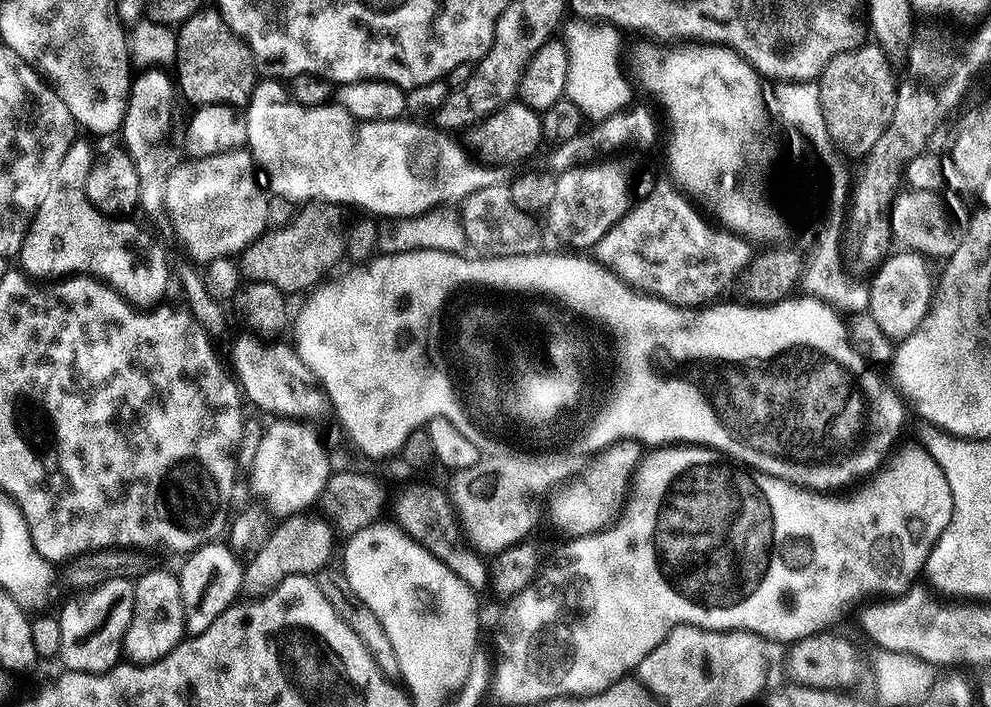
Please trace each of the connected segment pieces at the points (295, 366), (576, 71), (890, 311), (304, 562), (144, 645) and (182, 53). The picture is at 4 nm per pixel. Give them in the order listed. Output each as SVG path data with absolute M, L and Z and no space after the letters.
M243 334L232 344L231 371L238 381L249 405L257 404L276 418L303 418L316 422L319 416L329 415L330 405L324 389L296 355L295 347L284 342L265 342L251 334Z
M600 22L572 23L576 24L570 25L568 29L565 27L565 32L562 32L570 58L570 70L566 74L566 98L574 102L574 106L578 106L578 110L582 110L589 121L599 122L633 103L633 81L624 77L624 68L620 65L621 33Z
M911 250L893 251L875 269L876 277L870 281L869 302L867 311L876 323L881 337L889 336L893 342L899 342L914 334L918 326L926 318L932 306L934 295L934 274L929 257Z
M307 511L297 512L294 516L285 516L279 521L280 524L269 531L266 542L257 552L251 553L250 559L244 564L244 587L243 595L248 598L259 598L272 589L277 588L283 580L291 576L312 576L319 574L329 567L332 560L332 551L336 548L337 533L323 515L310 516Z
M175 571L172 572L148 572L134 584L134 606L130 626L124 635L123 655L133 664L152 664L161 660L166 654L170 654L185 639L184 607L182 606L182 590L180 578Z
M201 10L195 16L179 25L176 38L176 63L174 80L178 92L192 103L192 106L226 104L244 106L252 97L252 90L258 83L257 65L252 52L230 30L219 11Z

